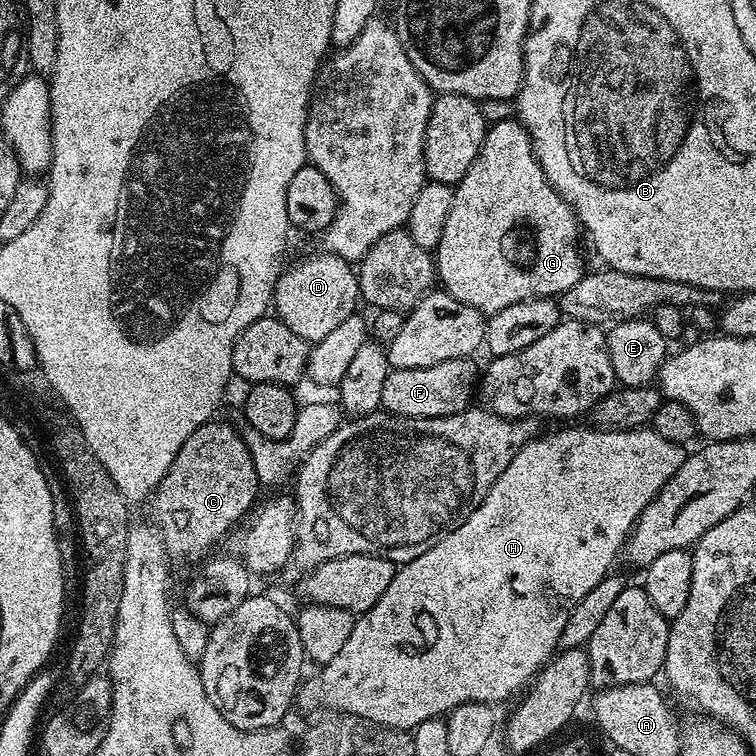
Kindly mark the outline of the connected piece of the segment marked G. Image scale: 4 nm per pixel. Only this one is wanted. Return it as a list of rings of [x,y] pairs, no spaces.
[[[516,118],[498,121],[489,127],[488,132],[484,135],[482,150],[478,150],[478,158],[474,158],[470,170],[466,170],[460,183],[455,185],[454,206],[450,206],[450,214],[446,214],[446,226],[442,230],[442,242],[438,242],[438,246],[434,250],[436,275],[443,291],[449,292],[458,302],[462,302],[466,306],[474,306],[474,310],[485,314],[506,310],[506,306],[514,306],[518,302],[556,298],[560,293],[570,290],[585,276],[586,267],[584,267],[583,258],[580,257],[580,236],[582,240],[580,222],[572,212],[572,208],[550,186],[550,182],[538,162],[536,152],[532,149],[532,140],[529,138],[527,130],[521,126],[519,119]]]

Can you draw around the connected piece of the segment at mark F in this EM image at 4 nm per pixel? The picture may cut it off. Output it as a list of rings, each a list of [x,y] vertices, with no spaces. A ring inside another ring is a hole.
[[[454,358],[446,362],[438,362],[438,366],[422,366],[418,370],[409,368],[392,368],[386,378],[386,386],[382,386],[382,398],[380,408],[391,412],[393,416],[405,416],[406,418],[438,418],[465,412],[473,403],[472,391],[478,388],[477,361],[472,358]]]

